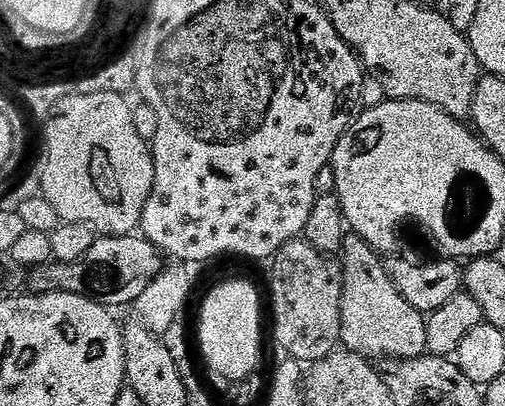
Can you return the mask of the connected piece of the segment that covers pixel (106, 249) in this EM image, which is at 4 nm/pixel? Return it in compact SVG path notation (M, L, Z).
M142 234L103 235L96 238L93 249L81 257L81 261L56 263L46 267L30 268L27 283L32 292L48 295L50 291L64 291L74 295L84 295L89 301L100 303L102 307L116 309L133 305L145 293L147 286L159 276L161 270L160 251Z

